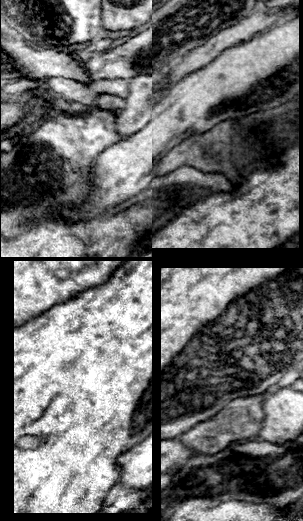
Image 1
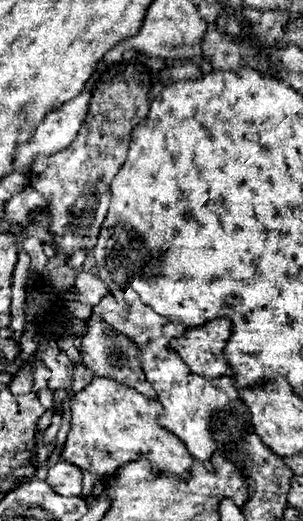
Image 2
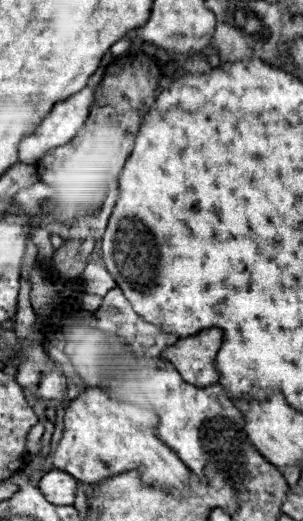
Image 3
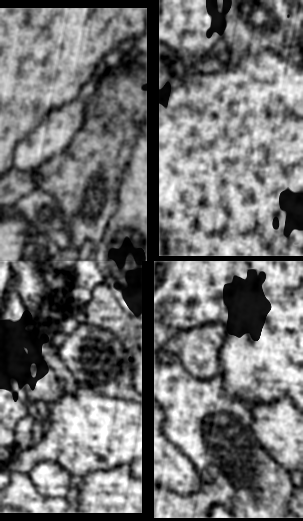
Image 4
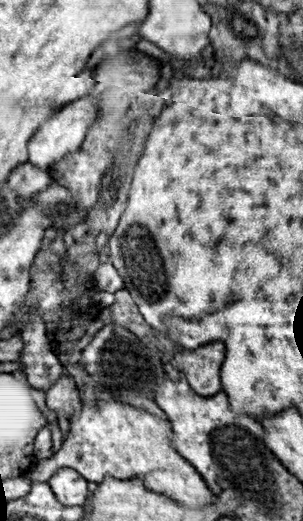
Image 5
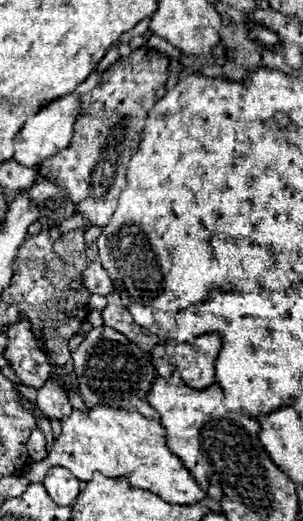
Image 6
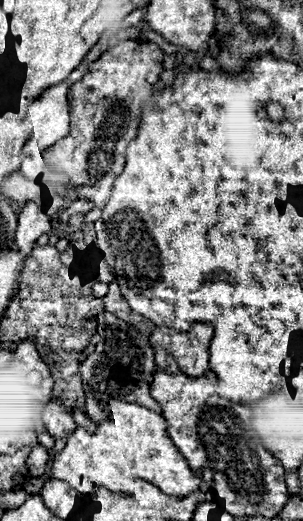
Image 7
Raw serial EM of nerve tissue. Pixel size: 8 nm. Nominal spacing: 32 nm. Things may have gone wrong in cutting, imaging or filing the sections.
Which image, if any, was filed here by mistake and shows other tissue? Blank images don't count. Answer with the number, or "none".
1

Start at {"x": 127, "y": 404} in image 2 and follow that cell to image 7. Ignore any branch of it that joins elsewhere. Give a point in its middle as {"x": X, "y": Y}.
{"x": 124, "y": 436}

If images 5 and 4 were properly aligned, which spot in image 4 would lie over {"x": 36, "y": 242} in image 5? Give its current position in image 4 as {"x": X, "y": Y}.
{"x": 21, "y": 247}

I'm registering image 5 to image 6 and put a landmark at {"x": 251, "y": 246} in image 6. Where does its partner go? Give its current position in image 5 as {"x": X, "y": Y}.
{"x": 259, "y": 253}

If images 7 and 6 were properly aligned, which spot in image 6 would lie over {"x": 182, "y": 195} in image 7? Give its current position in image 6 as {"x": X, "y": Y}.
{"x": 183, "y": 205}

